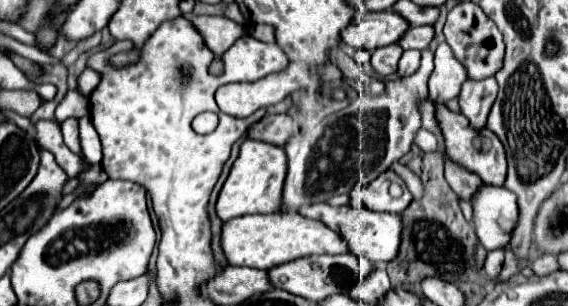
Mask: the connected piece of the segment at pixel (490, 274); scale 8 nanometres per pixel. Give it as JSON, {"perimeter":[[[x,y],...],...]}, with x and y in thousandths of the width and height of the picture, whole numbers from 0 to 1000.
{"perimeter":[[[880,817],[880,824],[859,824],[856,863],[852,863],[852,889],[856,889],[856,915],[859,922],[873,922],[877,915],[884,863],[887,863],[887,817]]]}

